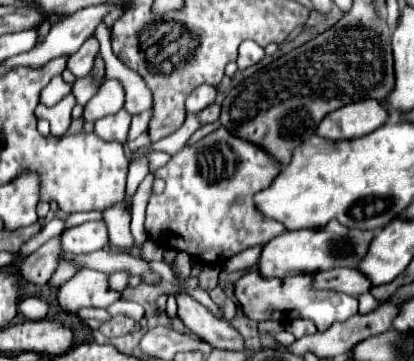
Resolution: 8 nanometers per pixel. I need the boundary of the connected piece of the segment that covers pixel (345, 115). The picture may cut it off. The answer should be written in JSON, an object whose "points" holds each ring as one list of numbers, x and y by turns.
{"points":[[362,100,328,114,328,118,320,122,320,130,316,130,316,134,330,140,358,138,380,128,388,116,390,114,384,104,376,100]]}

